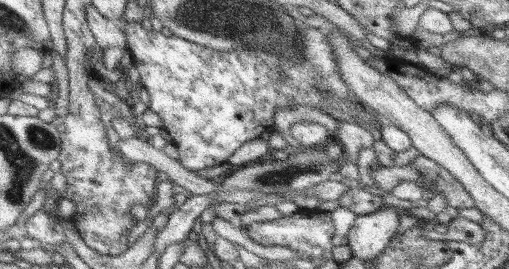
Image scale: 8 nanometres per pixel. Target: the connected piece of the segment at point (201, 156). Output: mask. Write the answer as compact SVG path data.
M300 22L299 25L298 43L302 45L298 47L300 62L292 62L273 50L235 48L217 51L204 48L179 36L167 37L161 32L147 32L141 23L127 23L125 27L120 27L127 33L125 46L139 71L140 82L149 93L151 102L148 108L161 117L164 135L179 150L178 161L183 167L197 172L227 162L243 143L257 141L263 133L272 134L275 131L275 112L280 107L306 105L320 112L330 112L324 91L330 91L345 103L358 103L355 94L351 93L338 72L336 55L328 42L327 33L306 27Z

